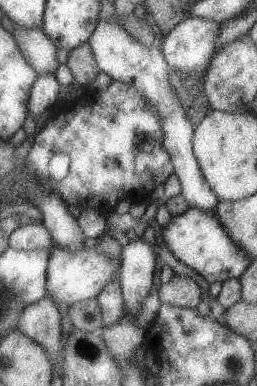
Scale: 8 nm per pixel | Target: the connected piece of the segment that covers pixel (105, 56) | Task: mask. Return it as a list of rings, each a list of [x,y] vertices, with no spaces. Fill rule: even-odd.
[[[100,19],[88,44],[91,46],[100,71],[108,73],[113,80],[136,87],[136,90],[144,95],[150,106],[158,111],[164,148],[169,152],[174,174],[179,178],[183,197],[187,200],[189,207],[215,212],[220,199],[203,177],[203,172],[195,157],[194,125],[181,105],[178,95],[175,95],[173,91],[168,76],[171,70],[170,65],[166,62],[163,52],[155,45],[152,47],[143,45],[116,20]]]

